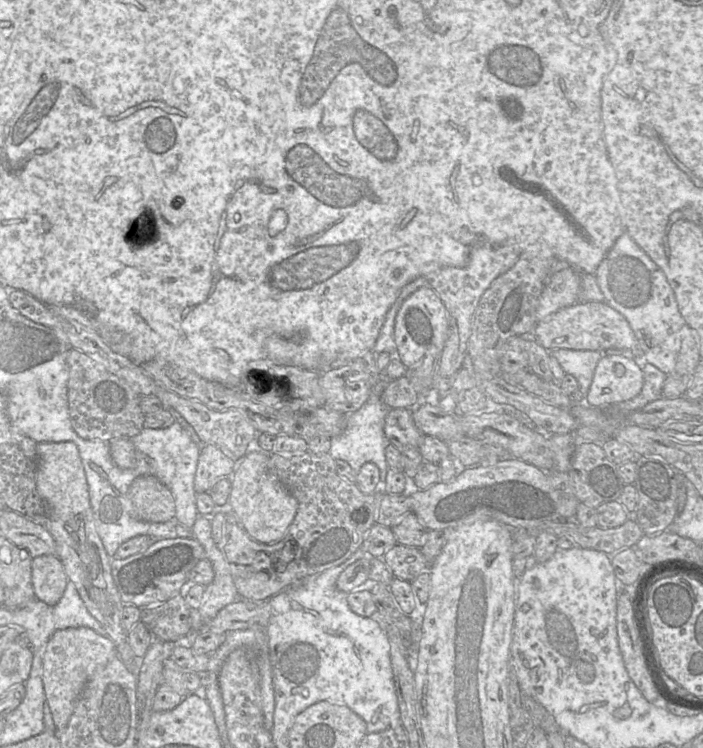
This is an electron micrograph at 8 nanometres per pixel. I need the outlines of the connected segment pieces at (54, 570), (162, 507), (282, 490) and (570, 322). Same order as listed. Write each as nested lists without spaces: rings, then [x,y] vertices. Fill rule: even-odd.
[[[57,555],[32,559],[31,581],[35,597],[49,606],[56,605],[65,591],[68,577]]]
[[[153,475],[136,477],[128,489],[131,516],[140,521],[166,522],[175,518],[175,500],[170,489]]]
[[[260,450],[249,451],[237,462],[230,476],[231,492],[227,506],[237,516],[247,534],[255,541],[265,544],[278,542],[284,537],[298,508],[297,500],[268,468],[269,454]]]
[[[579,301],[564,307],[537,322],[531,335],[547,350],[596,350],[605,354],[628,354],[643,361],[643,351],[629,322],[606,302]]]

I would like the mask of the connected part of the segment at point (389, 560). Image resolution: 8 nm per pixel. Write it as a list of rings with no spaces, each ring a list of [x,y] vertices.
[[[397,544],[382,559],[396,578],[412,582],[420,574],[429,572],[432,561],[419,548]]]

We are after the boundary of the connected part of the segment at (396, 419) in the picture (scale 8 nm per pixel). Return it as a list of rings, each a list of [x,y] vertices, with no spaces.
[[[408,408],[389,410],[385,417],[384,434],[396,448],[418,448],[421,437],[424,437],[413,421],[412,410]]]

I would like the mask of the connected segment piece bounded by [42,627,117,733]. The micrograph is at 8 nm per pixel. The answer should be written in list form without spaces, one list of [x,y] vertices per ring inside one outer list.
[[[88,627],[66,628],[50,637],[43,656],[43,687],[56,732],[64,731],[86,683],[94,673],[117,655],[113,641]]]

